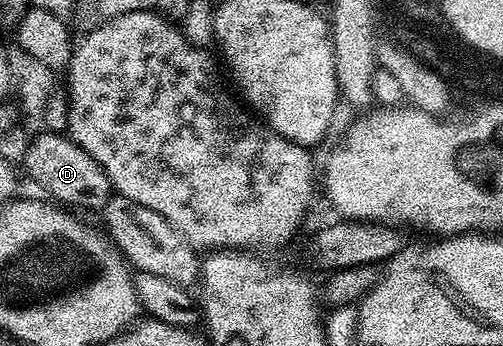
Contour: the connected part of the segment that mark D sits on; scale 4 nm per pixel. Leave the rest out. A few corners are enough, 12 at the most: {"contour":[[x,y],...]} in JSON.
{"contour":[[67,135],[29,142],[24,168],[61,205],[101,209],[112,191]]}

